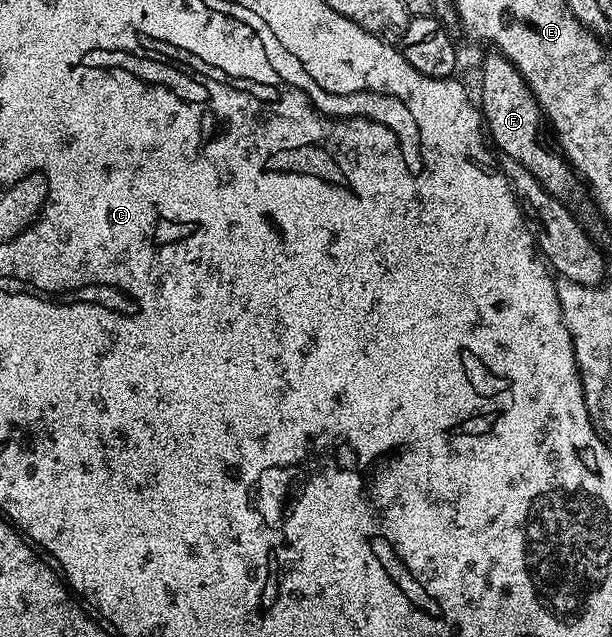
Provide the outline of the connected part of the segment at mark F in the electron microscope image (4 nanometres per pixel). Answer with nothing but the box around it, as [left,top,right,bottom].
[479,49,583,205]

